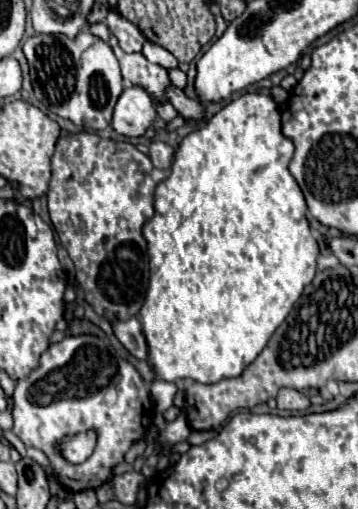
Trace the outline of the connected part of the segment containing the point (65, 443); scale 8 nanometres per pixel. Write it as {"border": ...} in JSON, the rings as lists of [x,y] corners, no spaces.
{"border":[[[90,429],[76,437],[61,439],[56,447],[70,463],[80,464],[92,455],[94,445],[96,445],[96,431]]]}

